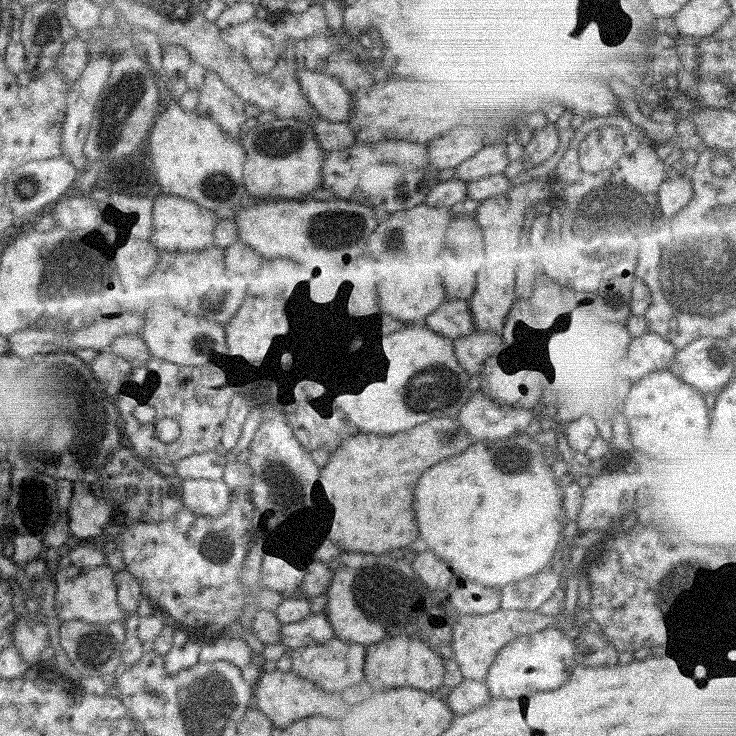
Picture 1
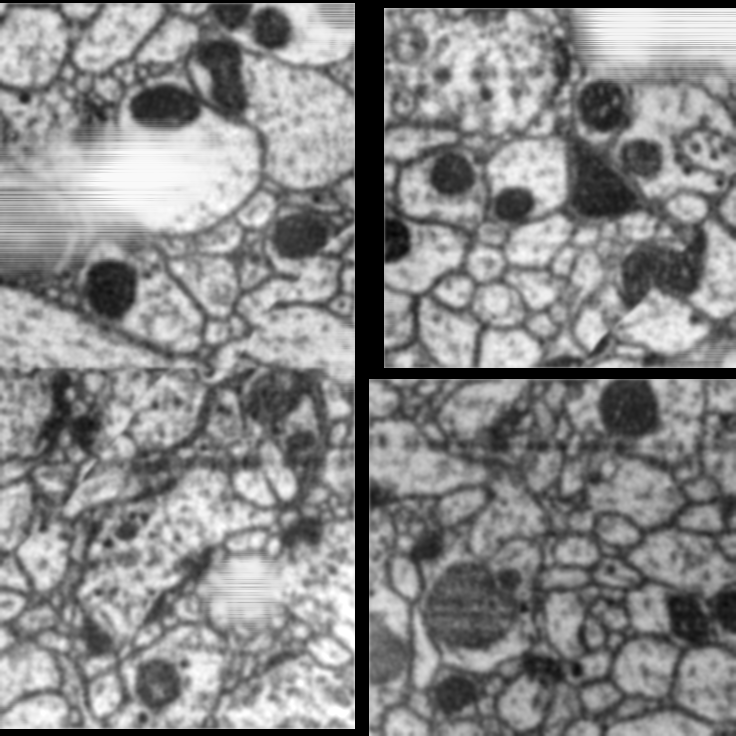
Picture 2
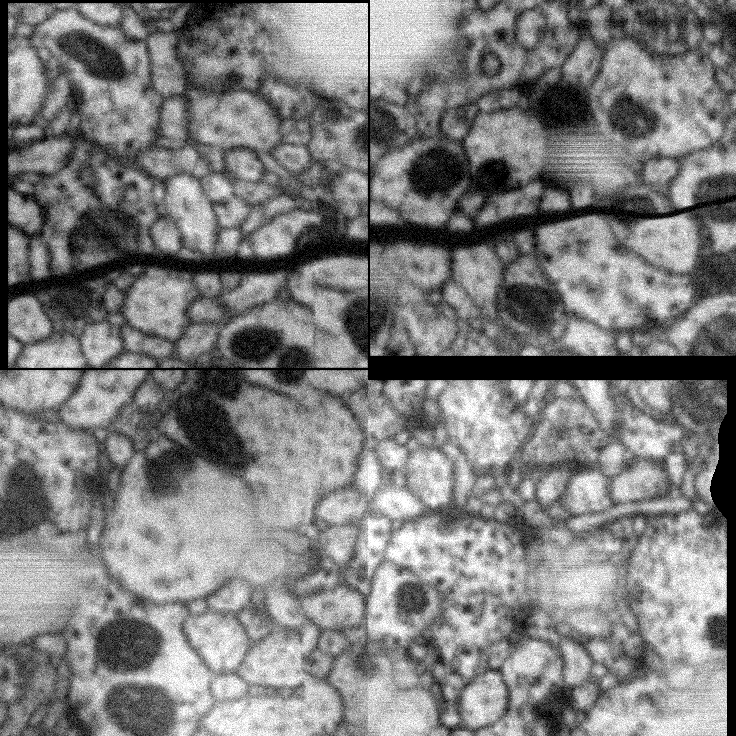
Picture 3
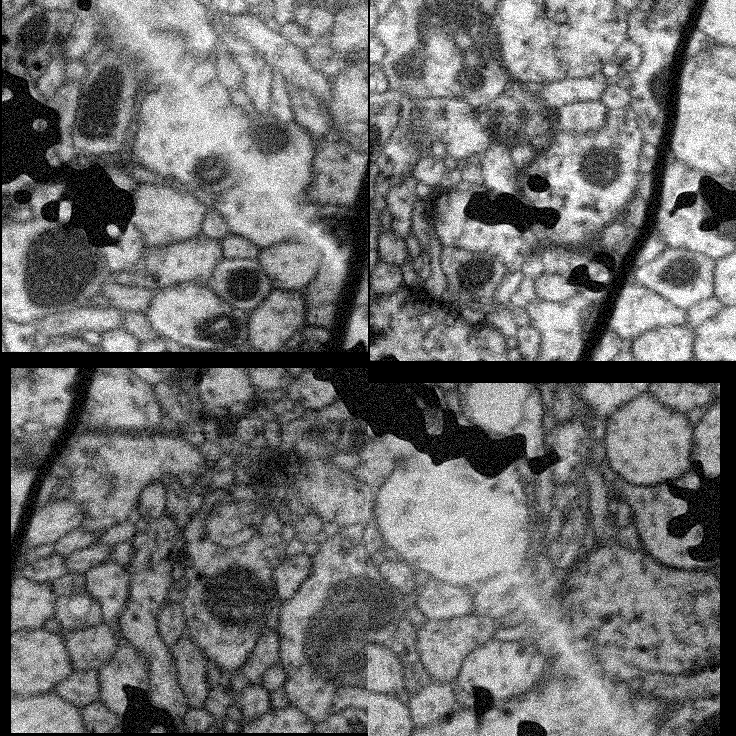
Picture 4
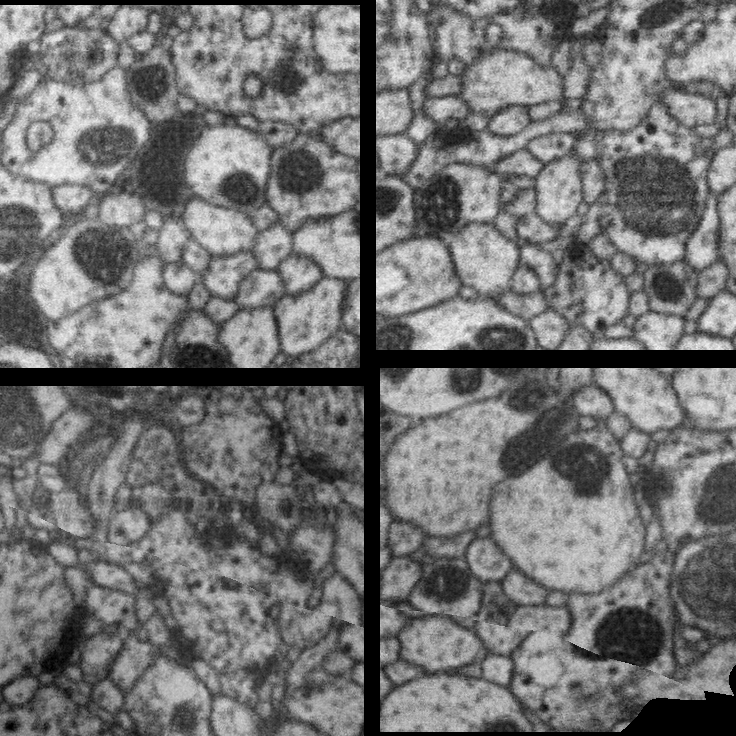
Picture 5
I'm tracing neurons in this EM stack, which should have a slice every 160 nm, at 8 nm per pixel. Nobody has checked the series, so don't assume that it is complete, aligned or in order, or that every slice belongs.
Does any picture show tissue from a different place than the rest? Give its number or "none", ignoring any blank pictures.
none

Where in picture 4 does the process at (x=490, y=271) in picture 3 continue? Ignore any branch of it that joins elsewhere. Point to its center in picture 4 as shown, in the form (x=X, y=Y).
(x=189, y=315)

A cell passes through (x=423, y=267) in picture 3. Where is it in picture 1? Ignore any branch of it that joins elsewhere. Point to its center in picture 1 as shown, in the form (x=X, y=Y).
(x=257, y=329)

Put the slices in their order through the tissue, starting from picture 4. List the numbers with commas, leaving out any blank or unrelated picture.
4, 1, 2, 5, 3

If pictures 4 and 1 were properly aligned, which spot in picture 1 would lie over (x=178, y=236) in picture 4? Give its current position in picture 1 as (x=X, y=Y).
(x=175, y=253)

